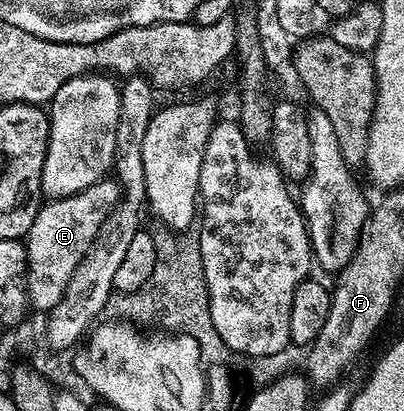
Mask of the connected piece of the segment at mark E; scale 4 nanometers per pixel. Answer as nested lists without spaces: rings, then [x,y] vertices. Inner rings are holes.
[[[106,178],[79,194],[42,203],[35,222],[31,222],[29,235],[23,240],[29,263],[25,270],[25,294],[32,311],[47,314],[59,302],[59,298],[63,298],[67,282],[71,282],[71,274],[75,274],[79,262],[89,253],[89,247],[103,222],[120,198],[121,190],[116,179]]]

